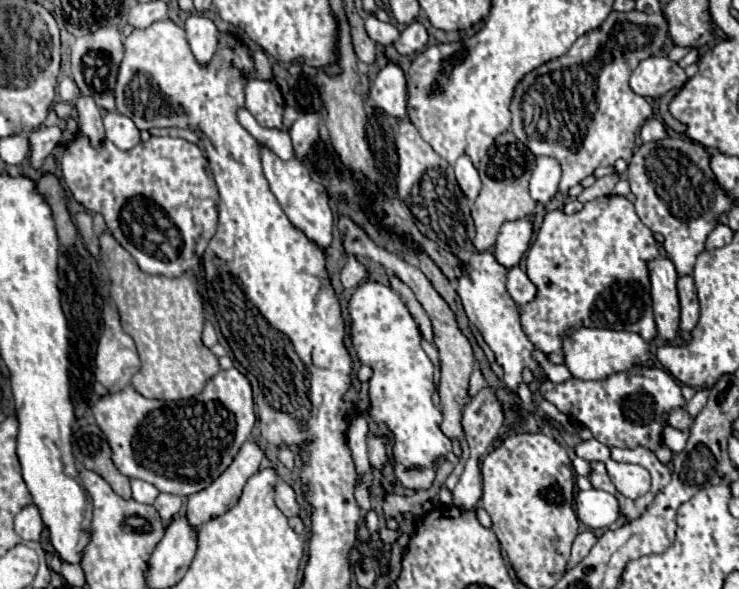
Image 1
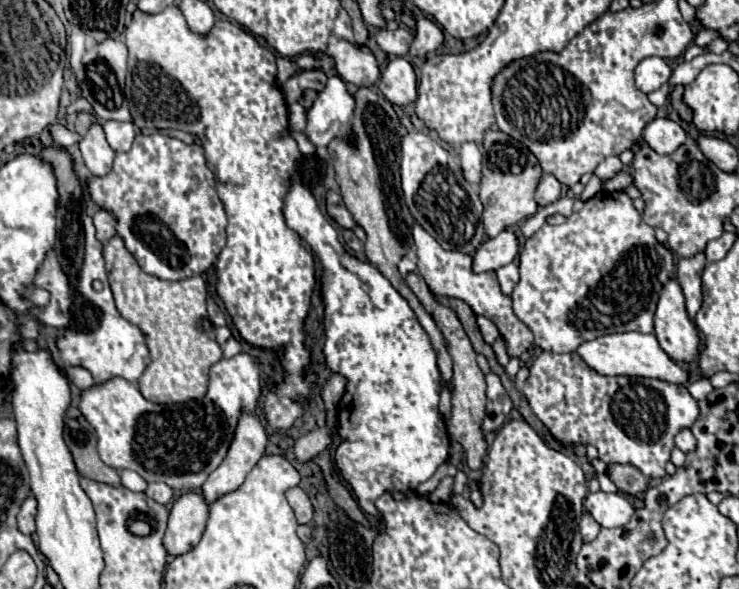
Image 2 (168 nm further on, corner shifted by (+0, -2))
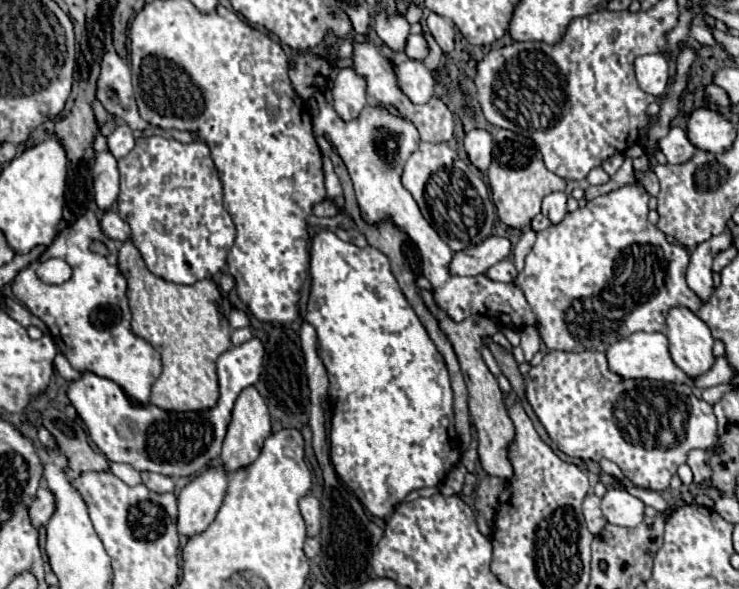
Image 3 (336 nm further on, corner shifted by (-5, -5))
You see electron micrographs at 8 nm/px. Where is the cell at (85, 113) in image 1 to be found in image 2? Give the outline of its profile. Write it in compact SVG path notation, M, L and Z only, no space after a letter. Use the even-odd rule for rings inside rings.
M92 124L88 134L80 140L80 152L92 176L104 176L112 170L114 150L108 146L100 124Z

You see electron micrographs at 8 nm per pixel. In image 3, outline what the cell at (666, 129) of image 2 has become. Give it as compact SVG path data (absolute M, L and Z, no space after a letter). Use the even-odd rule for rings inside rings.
M671 125L669 133L659 139L659 149L665 153L669 163L685 163L697 151L695 145L689 141L687 133L677 125Z

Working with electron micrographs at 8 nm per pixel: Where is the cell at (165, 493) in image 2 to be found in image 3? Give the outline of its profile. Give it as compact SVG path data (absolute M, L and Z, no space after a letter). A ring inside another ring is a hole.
M143 473L141 475L143 483L147 485L147 489L155 491L155 493L171 493L173 491L173 479L169 477L161 477L159 473Z

